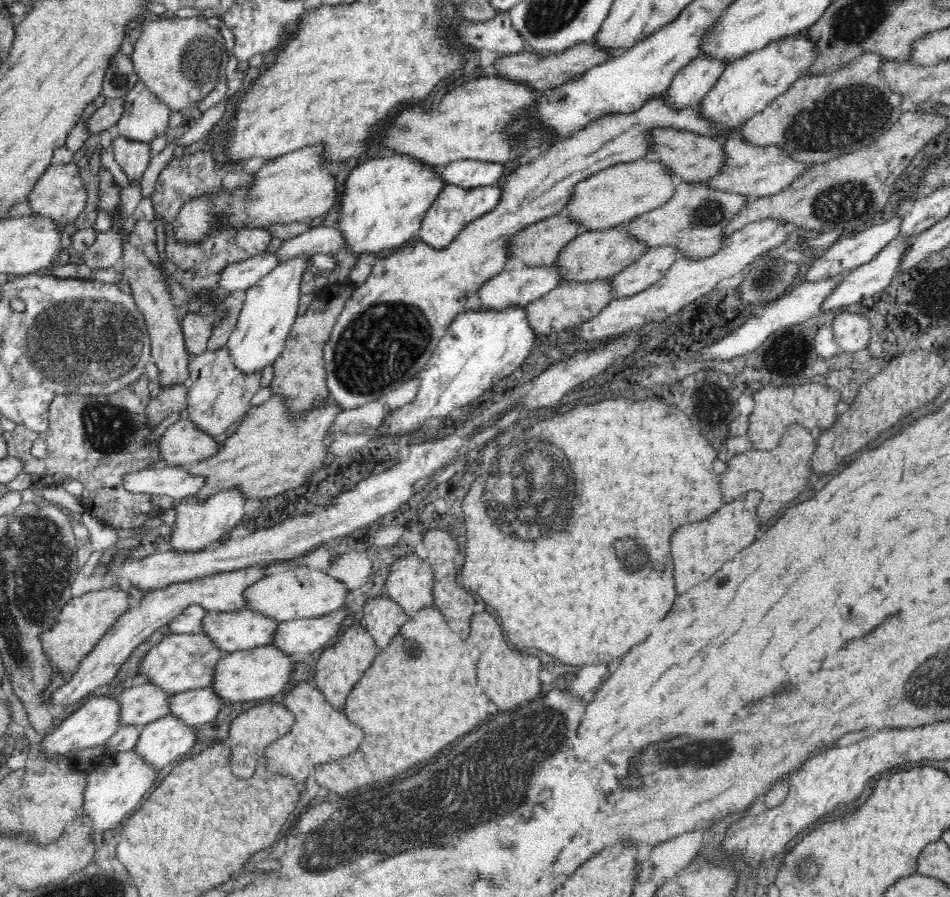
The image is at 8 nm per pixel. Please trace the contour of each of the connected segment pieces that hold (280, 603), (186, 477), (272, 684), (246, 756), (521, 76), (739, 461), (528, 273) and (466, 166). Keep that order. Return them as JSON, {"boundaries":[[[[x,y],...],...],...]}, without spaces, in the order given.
{"boundaries":[[[[296,568],[282,574],[267,574],[245,588],[243,598],[247,602],[245,608],[282,623],[326,616],[344,606],[344,599],[349,591],[345,584],[328,576],[328,573],[316,572],[310,568]]],[[[164,464],[126,473],[122,482],[128,494],[169,496],[176,504],[204,486],[203,478],[189,474],[185,467]]],[[[271,643],[250,650],[227,653],[215,664],[212,682],[208,687],[211,687],[226,705],[270,698],[284,690],[298,659],[299,657],[285,656],[283,652],[272,647]]],[[[268,703],[264,706],[254,706],[244,710],[229,726],[227,745],[231,749],[231,769],[240,778],[254,776],[258,761],[264,758],[264,749],[278,737],[287,733],[294,724],[294,713],[288,710],[282,703]]],[[[583,43],[565,51],[562,55],[550,57],[536,56],[528,50],[517,54],[504,55],[493,63],[493,67],[498,73],[497,76],[502,77],[502,79],[526,85],[532,91],[542,94],[549,89],[566,84],[570,80],[576,80],[576,77],[584,76],[584,73],[588,72],[590,68],[594,68],[614,56],[615,54],[606,53],[602,49]]],[[[794,422],[786,428],[776,447],[764,451],[751,448],[741,455],[732,457],[727,462],[727,468],[719,474],[719,486],[724,502],[729,503],[746,491],[756,490],[762,494],[762,501],[758,506],[758,519],[774,519],[788,502],[792,502],[807,487],[808,476],[811,475],[810,459],[815,443],[810,430]]],[[[524,266],[512,270],[502,269],[496,276],[489,278],[480,290],[476,292],[478,308],[488,310],[504,310],[508,306],[525,306],[544,294],[548,294],[562,282],[559,278],[559,268],[550,266]]],[[[458,160],[448,163],[440,169],[439,178],[446,185],[452,184],[460,188],[478,188],[480,185],[496,184],[497,176],[502,176],[502,163],[495,164],[494,162],[480,162],[470,160]]]]}

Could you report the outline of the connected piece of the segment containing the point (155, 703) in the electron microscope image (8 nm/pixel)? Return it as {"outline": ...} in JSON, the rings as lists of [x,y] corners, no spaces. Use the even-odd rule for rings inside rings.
{"outline":[[[153,684],[128,686],[120,694],[119,722],[122,725],[146,726],[169,714],[169,695]]]}

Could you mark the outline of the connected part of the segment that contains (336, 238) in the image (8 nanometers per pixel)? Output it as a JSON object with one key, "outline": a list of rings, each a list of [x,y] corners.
{"outline":[[[318,226],[293,238],[282,241],[279,249],[275,252],[280,262],[286,262],[300,254],[335,254],[343,247],[343,234],[336,228]]]}

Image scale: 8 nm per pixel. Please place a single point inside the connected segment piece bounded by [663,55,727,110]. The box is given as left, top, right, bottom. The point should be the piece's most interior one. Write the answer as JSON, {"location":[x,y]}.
{"location":[692,82]}

